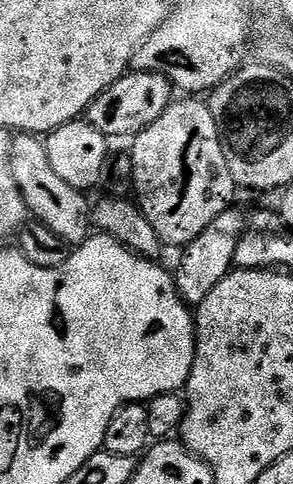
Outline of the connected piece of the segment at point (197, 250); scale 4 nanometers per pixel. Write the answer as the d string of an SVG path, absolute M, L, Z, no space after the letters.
M232 206L217 214L217 218L213 218L213 222L209 222L209 226L205 226L205 230L201 230L201 234L193 238L193 242L182 245L180 252L183 253L179 256L179 265L173 268L173 275L179 296L188 306L197 306L205 302L213 286L217 286L217 282L221 282L233 270L237 242L241 242L248 221L248 217L242 216L237 208Z

